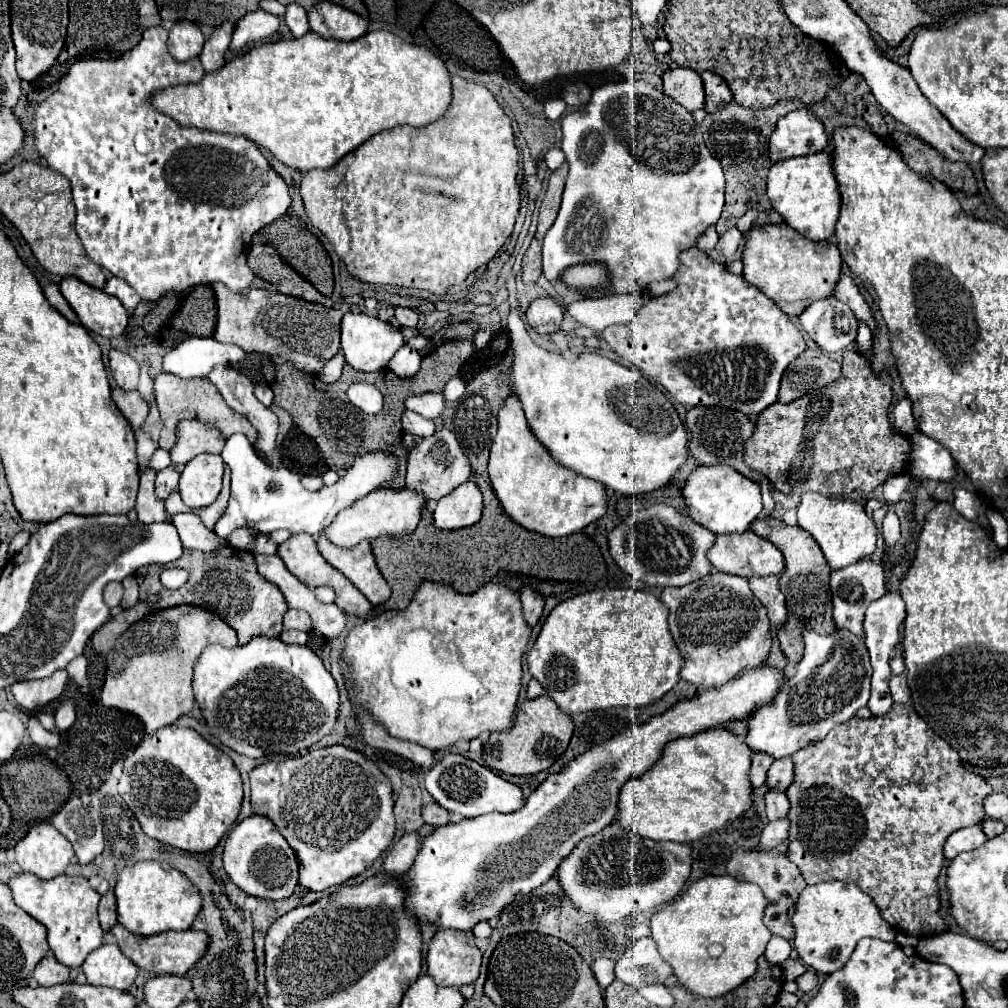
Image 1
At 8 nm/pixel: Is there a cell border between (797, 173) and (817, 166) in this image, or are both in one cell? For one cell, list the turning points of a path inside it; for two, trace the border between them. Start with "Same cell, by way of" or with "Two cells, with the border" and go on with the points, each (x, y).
Same cell, by way of (798, 173)

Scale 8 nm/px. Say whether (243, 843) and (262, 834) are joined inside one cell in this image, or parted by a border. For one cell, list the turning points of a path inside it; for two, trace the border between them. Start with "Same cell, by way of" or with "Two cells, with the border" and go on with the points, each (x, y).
Same cell, by way of (254, 840)

